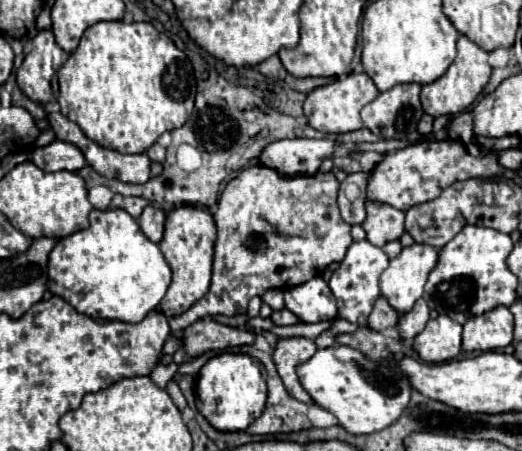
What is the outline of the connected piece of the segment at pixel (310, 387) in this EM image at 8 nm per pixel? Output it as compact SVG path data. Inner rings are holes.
M346 345L318 349L312 359L298 367L302 387L310 393L314 403L332 411L340 427L350 433L376 433L400 419L410 403L410 385L400 373L390 371L378 361L366 359L356 349Z

